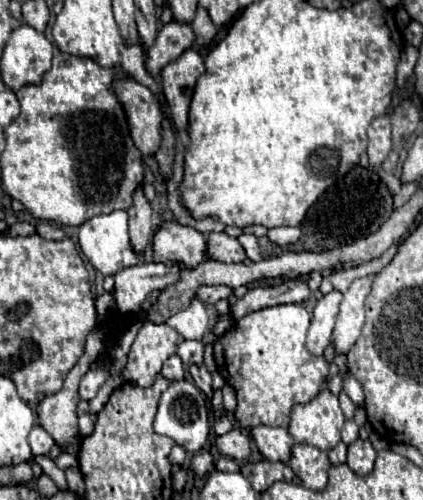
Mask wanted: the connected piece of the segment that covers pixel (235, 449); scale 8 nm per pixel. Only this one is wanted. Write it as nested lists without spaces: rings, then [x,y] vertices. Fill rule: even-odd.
[[[231,430],[225,436],[217,436],[217,450],[223,456],[231,456],[235,460],[247,460],[251,454],[251,436],[249,432]]]

